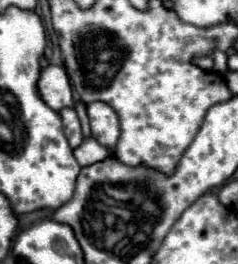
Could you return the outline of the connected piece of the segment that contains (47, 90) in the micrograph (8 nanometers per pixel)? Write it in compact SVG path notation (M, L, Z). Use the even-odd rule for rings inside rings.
M48 66L46 70L40 72L40 80L38 80L38 88L42 92L44 102L60 112L62 108L74 108L72 102L72 88L68 82L68 74L64 70L64 66Z

